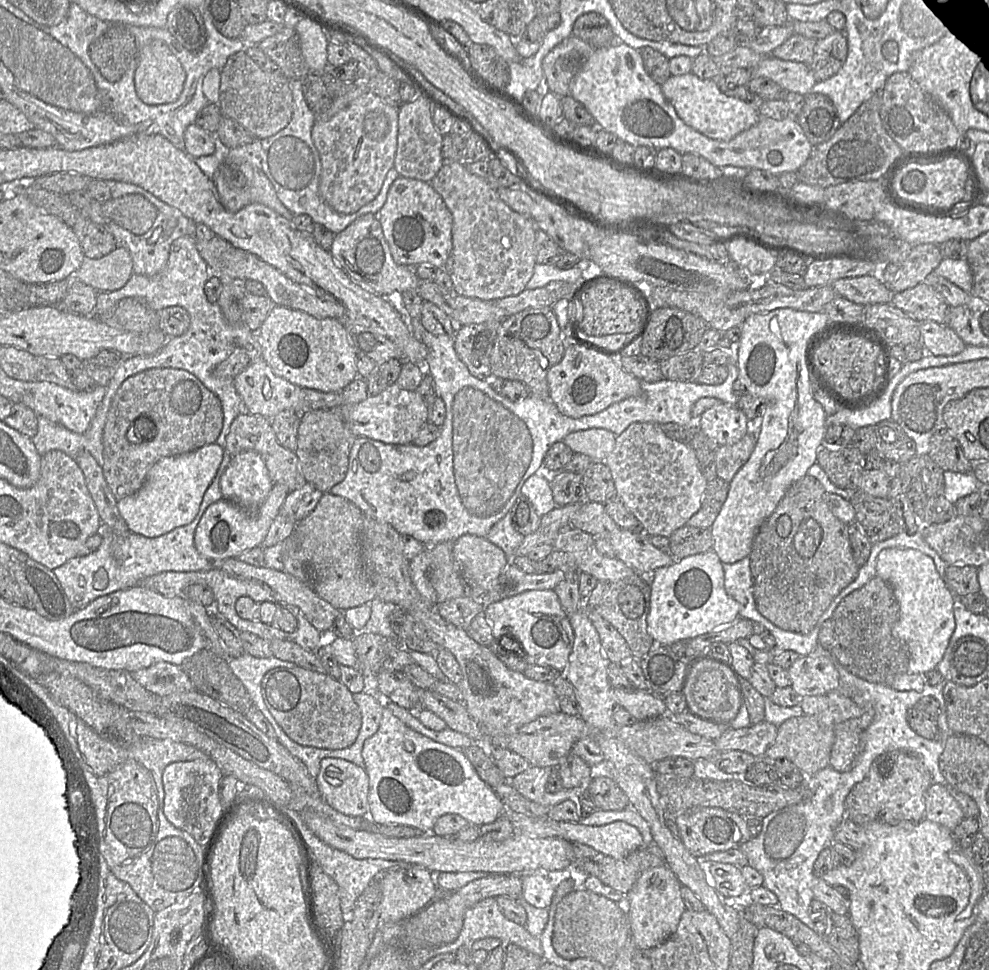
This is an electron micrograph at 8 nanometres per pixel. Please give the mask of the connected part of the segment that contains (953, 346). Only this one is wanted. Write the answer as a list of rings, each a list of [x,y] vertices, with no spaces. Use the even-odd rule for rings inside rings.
[[[931,320],[919,321],[921,345],[933,355],[956,355],[964,350],[966,343],[946,323]]]

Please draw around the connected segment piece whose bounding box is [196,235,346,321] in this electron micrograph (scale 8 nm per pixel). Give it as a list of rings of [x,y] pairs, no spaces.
[[[217,235],[208,241],[196,241],[196,247],[201,257],[209,265],[214,276],[218,276],[221,279],[233,279],[233,281],[258,281],[265,287],[275,306],[302,310],[318,319],[334,318],[342,321],[345,320],[346,310],[341,303],[319,297],[311,288],[291,280],[277,268],[263,261],[255,254],[237,248]]]

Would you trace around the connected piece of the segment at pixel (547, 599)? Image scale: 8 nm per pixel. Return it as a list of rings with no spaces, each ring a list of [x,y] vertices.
[[[554,589],[526,590],[485,604],[483,612],[492,626],[493,637],[498,640],[505,635],[511,640],[503,642],[504,650],[519,654],[521,649],[528,665],[548,665],[565,676],[568,657],[573,647],[574,631],[569,615],[563,609]]]

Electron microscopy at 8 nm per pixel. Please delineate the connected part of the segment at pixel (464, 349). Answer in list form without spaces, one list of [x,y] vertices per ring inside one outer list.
[[[502,320],[459,326],[454,336],[454,348],[470,374],[490,381],[490,354]]]

